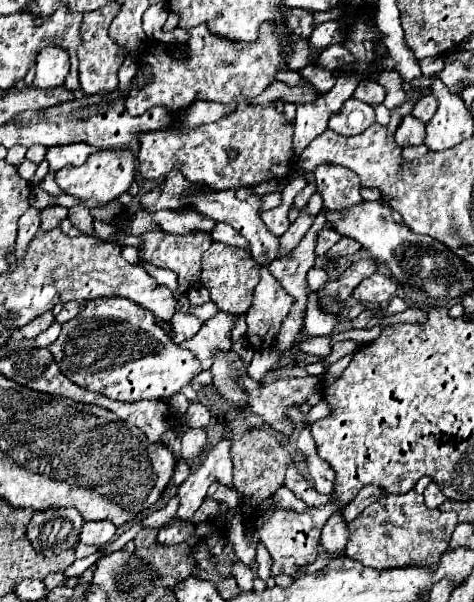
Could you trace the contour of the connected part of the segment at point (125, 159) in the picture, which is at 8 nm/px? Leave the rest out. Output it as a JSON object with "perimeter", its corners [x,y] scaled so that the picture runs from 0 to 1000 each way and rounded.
{"perimeter":[[[272,246],[200,249],[188,256],[175,276],[162,279],[146,276],[146,279],[129,279],[129,286],[116,286],[116,302],[137,322],[150,322],[171,332],[200,329],[209,332],[213,342],[226,342],[234,332],[268,319],[281,296],[285,296],[285,259]]]}

